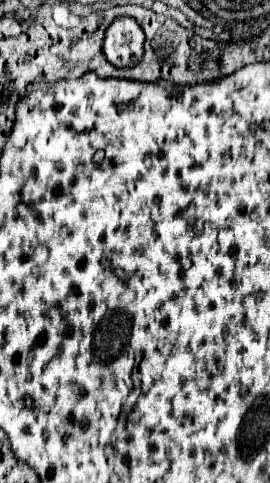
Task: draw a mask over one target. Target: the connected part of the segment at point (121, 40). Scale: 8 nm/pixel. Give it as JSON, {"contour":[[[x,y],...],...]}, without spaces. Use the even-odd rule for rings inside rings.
{"contour":[[[117,18],[105,34],[105,56],[117,68],[127,68],[139,64],[143,58],[145,32],[133,18]]]}

